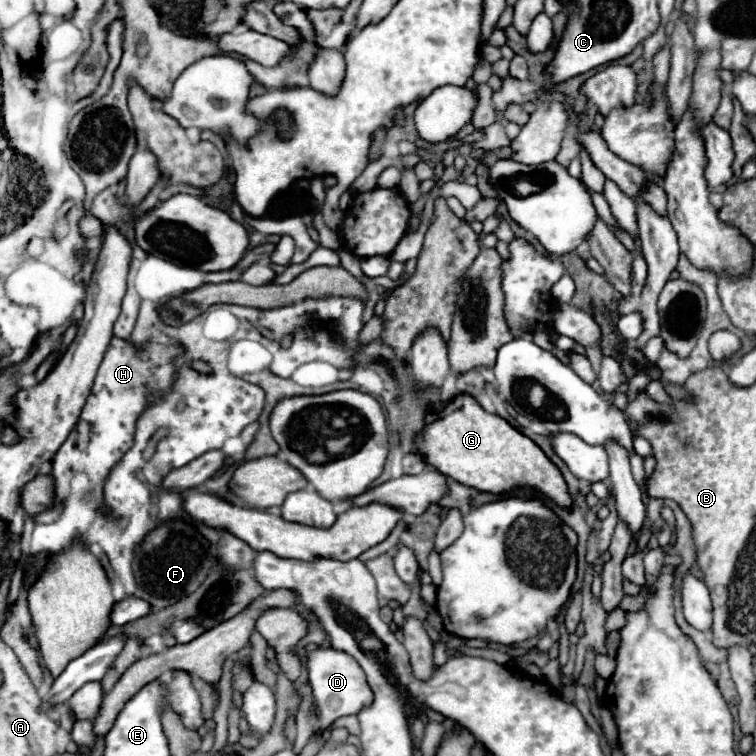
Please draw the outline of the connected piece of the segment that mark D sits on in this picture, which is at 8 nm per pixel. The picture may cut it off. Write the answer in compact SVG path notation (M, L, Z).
M306 644L304 652L312 692L316 704L320 706L320 728L328 728L334 720L342 716L358 714L366 704L370 704L374 694L370 692L370 688L366 688L366 676L350 654L336 648L324 648L320 644Z

